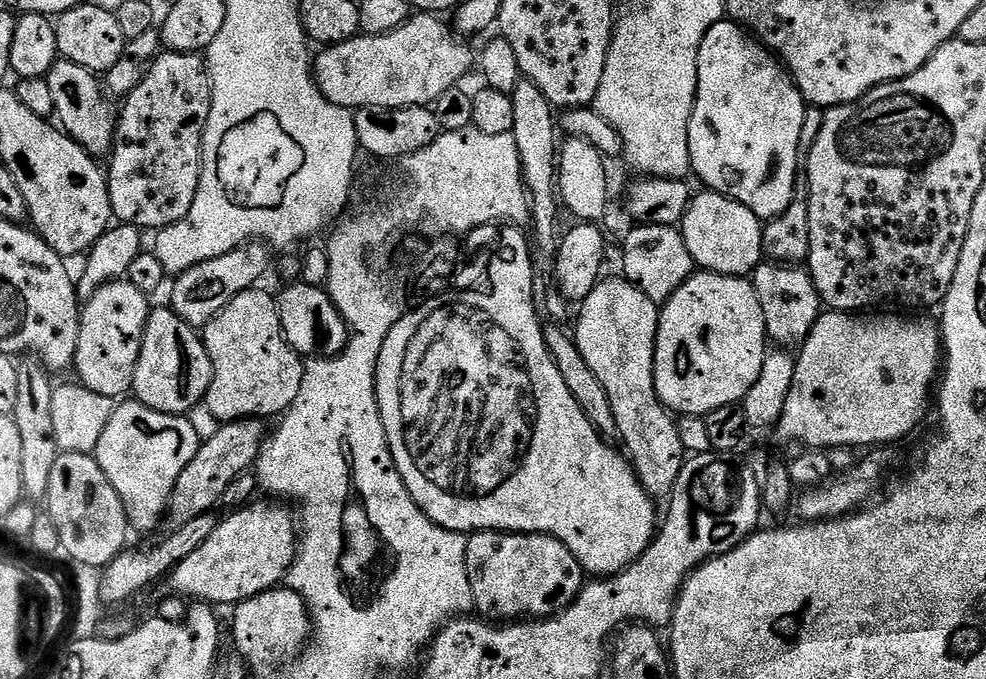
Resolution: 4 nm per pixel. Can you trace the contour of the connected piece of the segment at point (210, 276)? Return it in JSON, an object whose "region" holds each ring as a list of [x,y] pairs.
{"region":[[[252,242],[242,248],[236,248],[224,256],[190,266],[181,276],[175,277],[172,284],[170,307],[177,312],[191,328],[200,330],[225,308],[238,294],[257,287],[260,279],[273,267],[274,256],[269,245]]]}

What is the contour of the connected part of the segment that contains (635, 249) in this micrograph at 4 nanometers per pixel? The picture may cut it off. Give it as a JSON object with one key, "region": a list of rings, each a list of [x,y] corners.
{"region":[[[642,224],[632,226],[624,236],[624,269],[622,275],[646,298],[650,298],[657,306],[663,306],[694,275],[694,265],[690,250],[686,250],[684,235],[679,227],[654,226]]]}

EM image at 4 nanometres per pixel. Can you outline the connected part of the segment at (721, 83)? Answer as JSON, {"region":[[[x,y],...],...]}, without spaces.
{"region":[[[725,18],[719,20],[702,38],[702,46],[698,50],[698,86],[696,87],[696,101],[694,110],[690,114],[688,123],[688,145],[690,146],[690,158],[692,159],[692,172],[694,176],[704,183],[705,189],[717,192],[723,196],[729,196],[731,200],[742,202],[761,222],[772,220],[778,214],[782,214],[790,206],[792,195],[796,192],[796,178],[798,175],[798,137],[802,134],[802,122],[806,111],[806,101],[800,93],[796,83],[788,75],[787,68],[780,63],[773,53],[769,52],[755,36],[749,34],[741,25]]]}

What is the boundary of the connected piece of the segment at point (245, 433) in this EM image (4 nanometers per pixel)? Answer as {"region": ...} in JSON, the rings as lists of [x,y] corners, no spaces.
{"region":[[[259,419],[235,420],[233,424],[220,427],[214,438],[203,441],[200,449],[194,454],[190,466],[178,474],[174,482],[174,490],[168,499],[166,513],[167,523],[172,523],[173,529],[180,528],[190,518],[198,518],[204,512],[210,512],[221,503],[226,494],[226,486],[234,482],[243,472],[249,471],[255,465],[256,457],[260,454],[260,447],[266,439],[266,428]]]}

